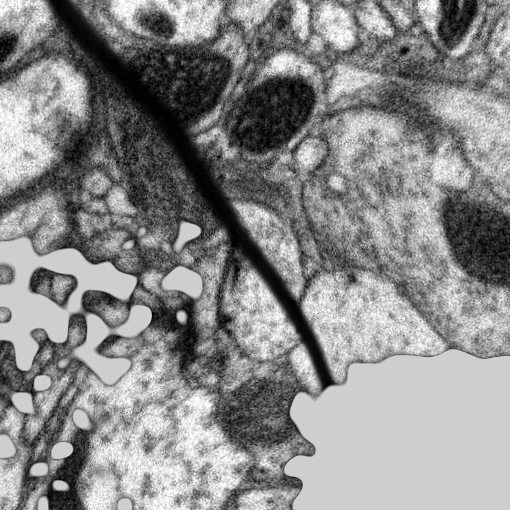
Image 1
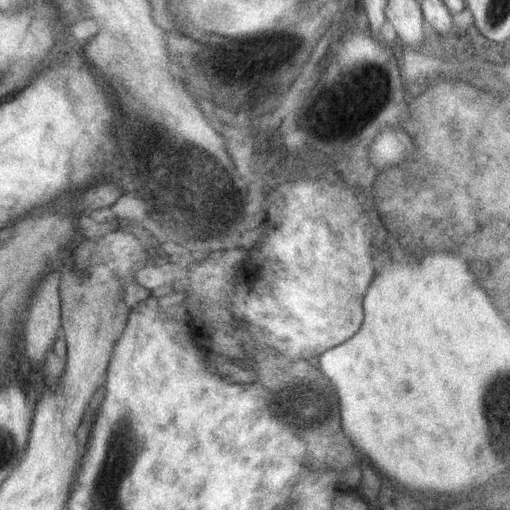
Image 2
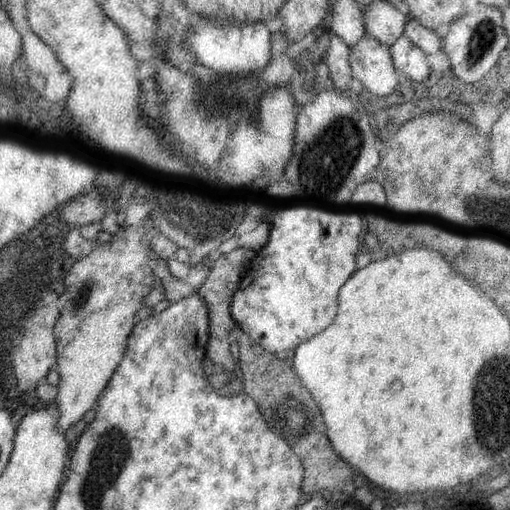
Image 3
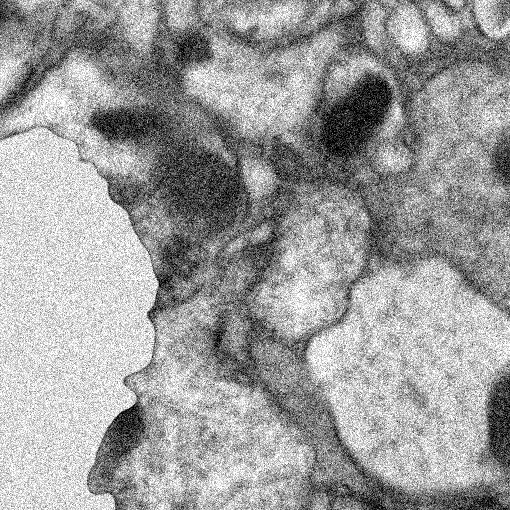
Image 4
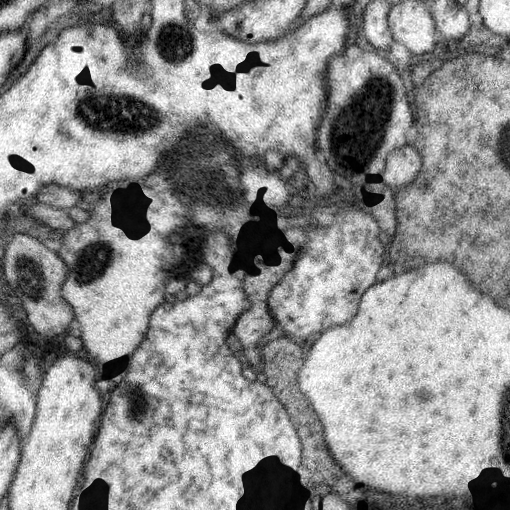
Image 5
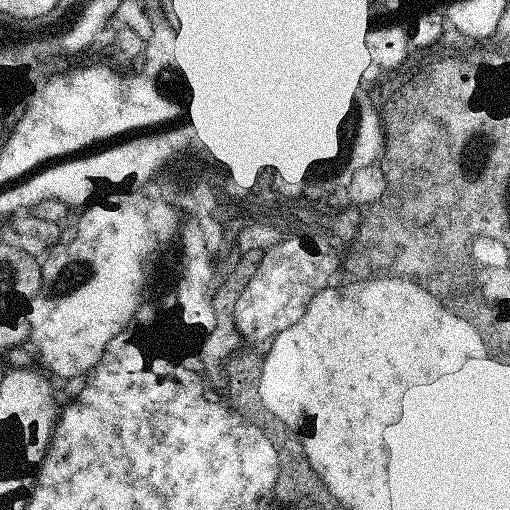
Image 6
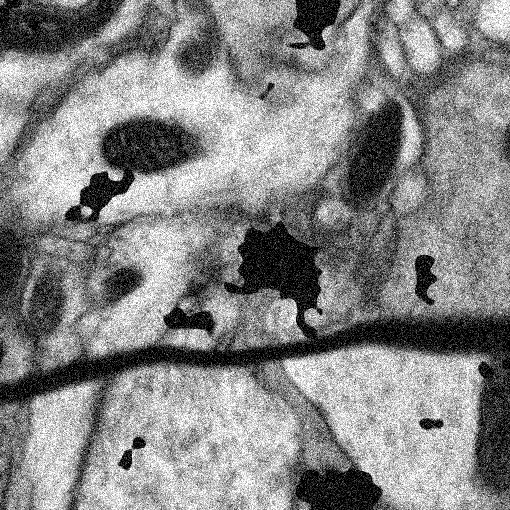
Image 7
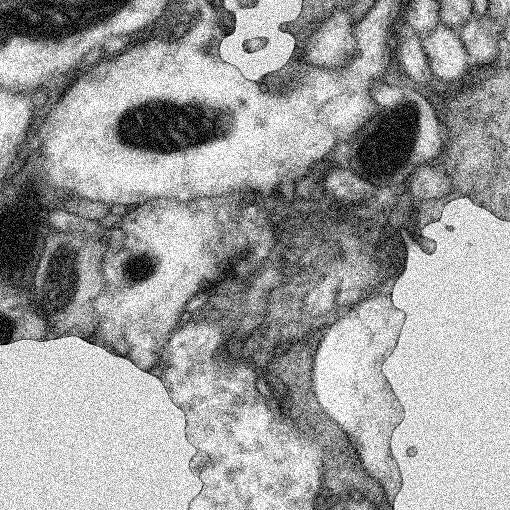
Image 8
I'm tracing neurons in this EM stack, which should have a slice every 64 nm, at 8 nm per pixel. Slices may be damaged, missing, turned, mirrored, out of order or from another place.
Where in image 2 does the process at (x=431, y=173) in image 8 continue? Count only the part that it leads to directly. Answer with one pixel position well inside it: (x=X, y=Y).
(x=391, y=147)

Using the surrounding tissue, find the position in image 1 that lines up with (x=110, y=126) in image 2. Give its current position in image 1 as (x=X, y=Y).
(x=99, y=107)

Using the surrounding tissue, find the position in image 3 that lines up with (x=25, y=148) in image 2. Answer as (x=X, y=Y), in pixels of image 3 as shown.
(x=8, y=153)

